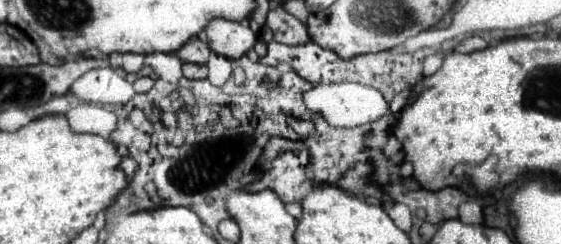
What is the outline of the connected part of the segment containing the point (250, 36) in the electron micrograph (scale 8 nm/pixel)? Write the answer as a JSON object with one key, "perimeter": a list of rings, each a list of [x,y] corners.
{"perimeter":[[[225,18],[211,20],[205,32],[209,48],[225,58],[241,58],[257,42],[257,36],[251,32],[247,24],[231,22]]]}

